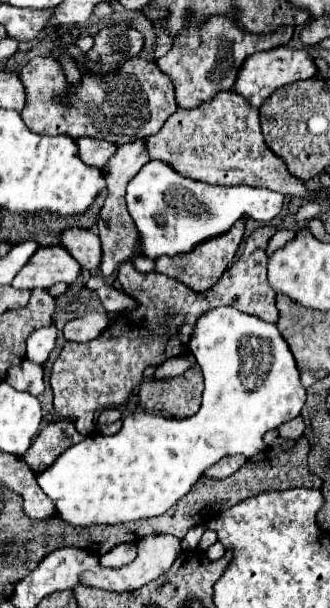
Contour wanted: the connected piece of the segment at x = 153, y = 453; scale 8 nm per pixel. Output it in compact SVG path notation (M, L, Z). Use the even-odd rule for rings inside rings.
M218 306L198 318L188 342L188 350L196 356L206 380L202 408L194 416L164 418L152 412L132 412L122 420L120 432L114 436L86 436L84 442L68 448L52 468L36 476L40 488L54 500L56 512L66 524L122 524L160 516L192 490L206 468L224 456L244 454L246 458L252 458L260 454L266 450L264 434L300 414L306 402L306 390L300 384L292 352L280 336L276 324L268 324L246 312L238 312L232 306Z

